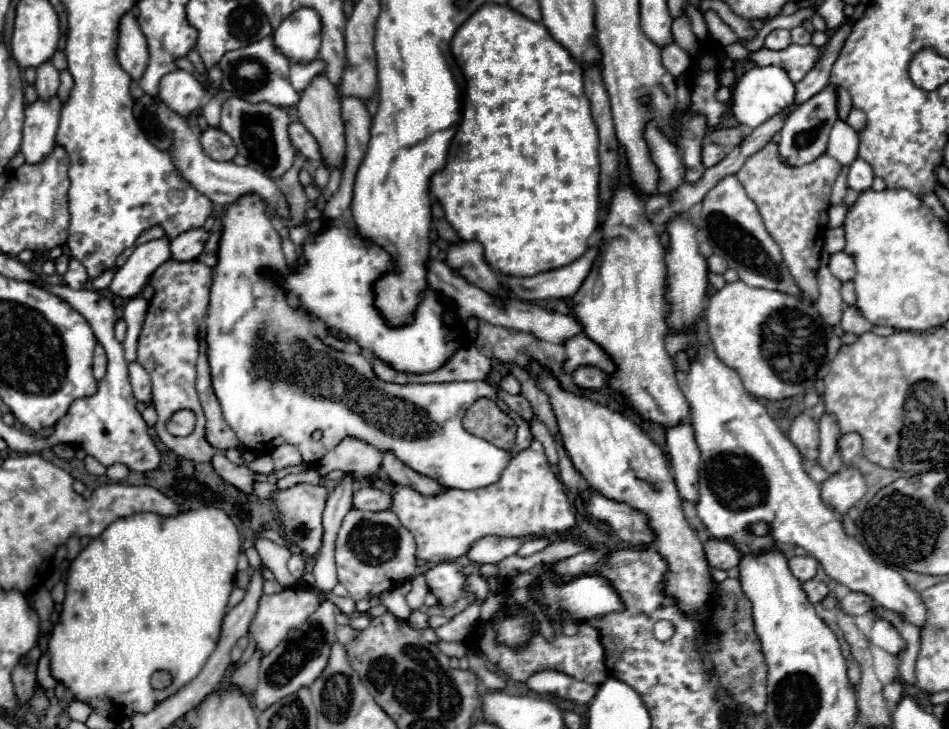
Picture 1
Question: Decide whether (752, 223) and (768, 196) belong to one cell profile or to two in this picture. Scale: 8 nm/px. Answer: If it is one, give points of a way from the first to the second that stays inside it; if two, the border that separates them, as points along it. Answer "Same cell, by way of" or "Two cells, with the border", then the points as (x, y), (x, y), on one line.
Two cells, with the border (736, 175), (750, 200), (758, 207), (768, 234), (780, 247), (784, 264), (789, 268), (789, 273), (799, 288)

